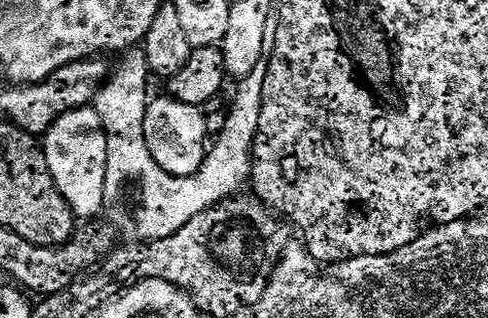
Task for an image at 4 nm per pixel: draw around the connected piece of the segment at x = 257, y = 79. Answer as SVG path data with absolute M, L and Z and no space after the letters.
M133 48L128 51L121 59L121 67L114 69L112 73L110 73L106 83L101 87L97 92L97 96L95 99L95 109L99 112L99 116L101 117L101 123L103 124L103 128L105 129L105 135L107 136L107 180L105 181L105 200L106 203L113 204L113 202L121 202L125 198L125 185L128 182L133 182L137 178L137 190L141 193L141 203L138 204L137 207L134 208L133 211L130 212L129 218L130 222L126 224L125 230L130 234L130 239L139 241L139 242L154 242L155 240L163 240L164 238L170 238L171 236L175 236L175 232L179 232L179 228L183 228L183 224L187 224L191 221L195 216L199 216L199 212L203 212L204 210L209 209L211 206L217 205L218 202L221 201L222 198L232 198L234 195L238 193L237 190L241 185L248 183L250 181L252 172L253 172L253 141L255 140L255 136L257 135L257 129L259 128L259 116L261 115L261 105L263 104L263 80L267 76L267 68L265 66L266 62L262 62L259 60L259 64L255 64L255 72L251 72L246 76L246 78L240 79L239 85L241 86L237 90L237 99L233 102L233 107L229 110L229 119L225 122L225 127L221 130L221 135L217 138L217 143L210 145L208 147L205 162L201 166L201 171L197 174L193 174L189 178L176 178L175 176L171 176L167 172L163 172L163 168L159 168L159 164L155 164L155 160L151 156L151 152L147 148L147 144L145 143L145 133L143 132L143 120L146 119L146 108L149 103L149 81L151 81L151 75L149 72L149 65L147 64L147 60L145 59L144 49L141 48Z

